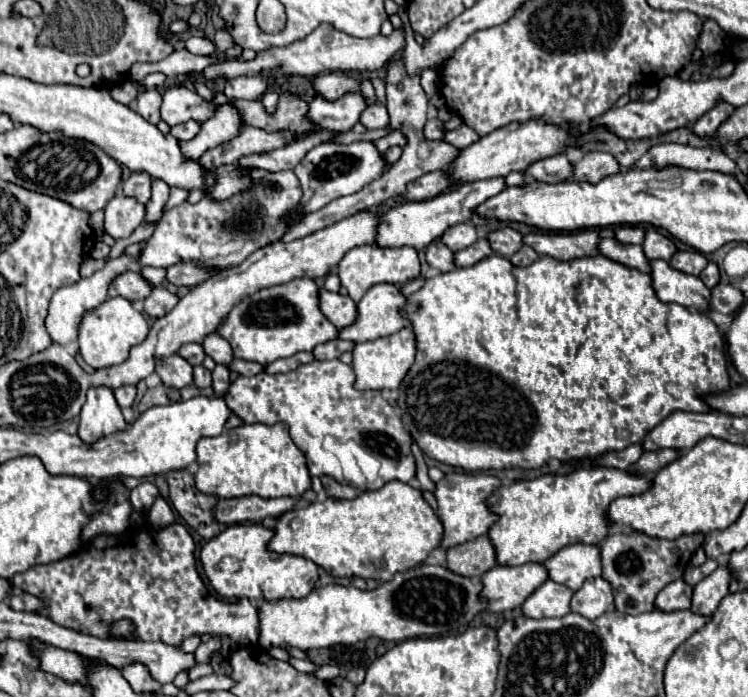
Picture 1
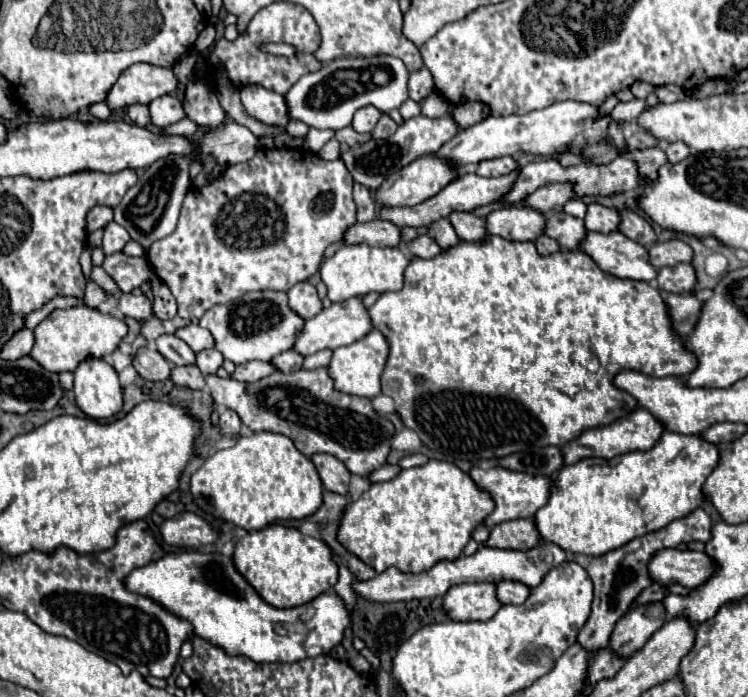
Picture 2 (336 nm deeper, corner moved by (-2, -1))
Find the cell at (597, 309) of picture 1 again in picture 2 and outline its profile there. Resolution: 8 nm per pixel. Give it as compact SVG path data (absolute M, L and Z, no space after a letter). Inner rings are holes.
M489 236L481 242L459 242L453 248L437 254L435 258L423 260L413 258L405 268L405 286L399 292L383 292L379 300L367 310L373 328L377 328L389 342L389 358L381 376L381 392L391 396L395 402L395 410L403 424L417 432L421 442L441 452L451 460L493 460L509 456L517 450L533 448L533 446L563 446L569 440L575 440L583 430L595 428L601 424L611 424L613 420L625 416L637 408L635 398L627 392L615 388L613 378L619 370L637 370L649 376L687 376L697 366L695 356L683 348L683 342L675 338L671 328L671 318L667 306L659 294L659 290L647 282L615 278L605 274L587 254L579 250L571 252L555 252L549 256L541 256L535 250L533 242L511 242L501 236Z

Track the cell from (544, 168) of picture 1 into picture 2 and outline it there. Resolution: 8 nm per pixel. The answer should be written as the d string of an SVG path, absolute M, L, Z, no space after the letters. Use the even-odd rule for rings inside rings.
M501 156L497 160L483 160L481 164L477 164L477 170L475 174L477 176L503 176L503 174L509 174L513 170L517 170L519 164L515 162L515 158L511 156Z

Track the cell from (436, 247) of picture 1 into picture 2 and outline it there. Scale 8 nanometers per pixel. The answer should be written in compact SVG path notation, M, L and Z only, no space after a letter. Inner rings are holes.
M375 218L371 222L355 222L345 230L343 236L347 246L367 244L367 246L399 246L399 228L387 220Z

